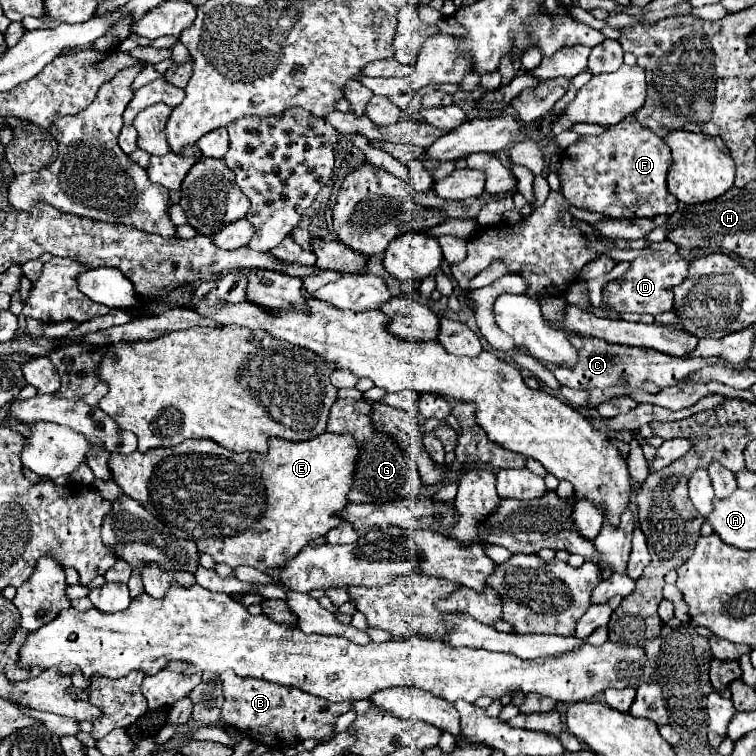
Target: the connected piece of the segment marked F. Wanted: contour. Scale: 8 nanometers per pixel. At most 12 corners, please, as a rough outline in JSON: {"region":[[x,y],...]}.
{"region":[[629,115],[561,153],[561,193],[611,219],[671,215],[665,141]]}

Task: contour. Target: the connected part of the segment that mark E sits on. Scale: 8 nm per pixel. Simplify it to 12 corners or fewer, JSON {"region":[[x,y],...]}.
{"region":[[351,435],[109,457],[113,481],[229,567],[343,523]]}

